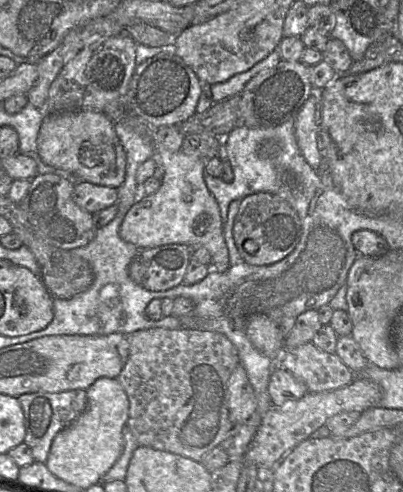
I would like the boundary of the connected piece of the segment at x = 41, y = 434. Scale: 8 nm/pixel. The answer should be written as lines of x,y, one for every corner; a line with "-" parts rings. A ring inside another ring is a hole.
75,389
58,393
37,392
27,393
17,397
24,415
25,443
32,451
35,462
46,463
54,437
65,427
75,421
86,408
86,390

